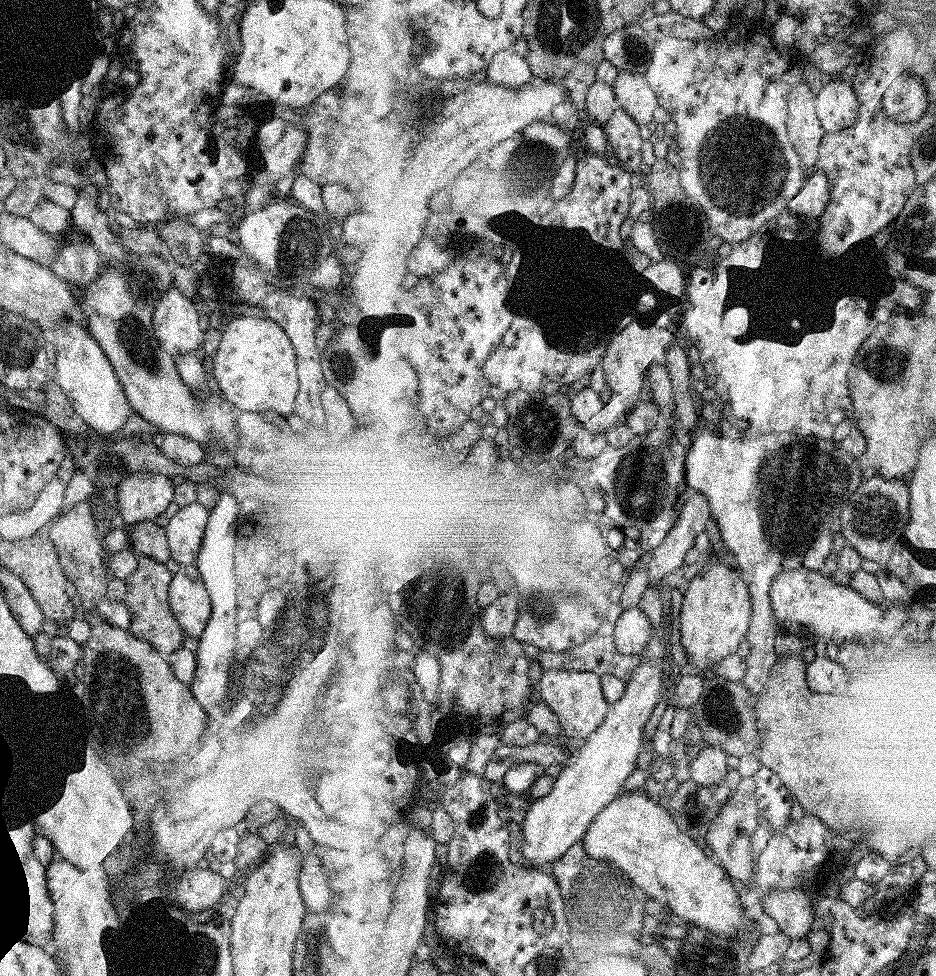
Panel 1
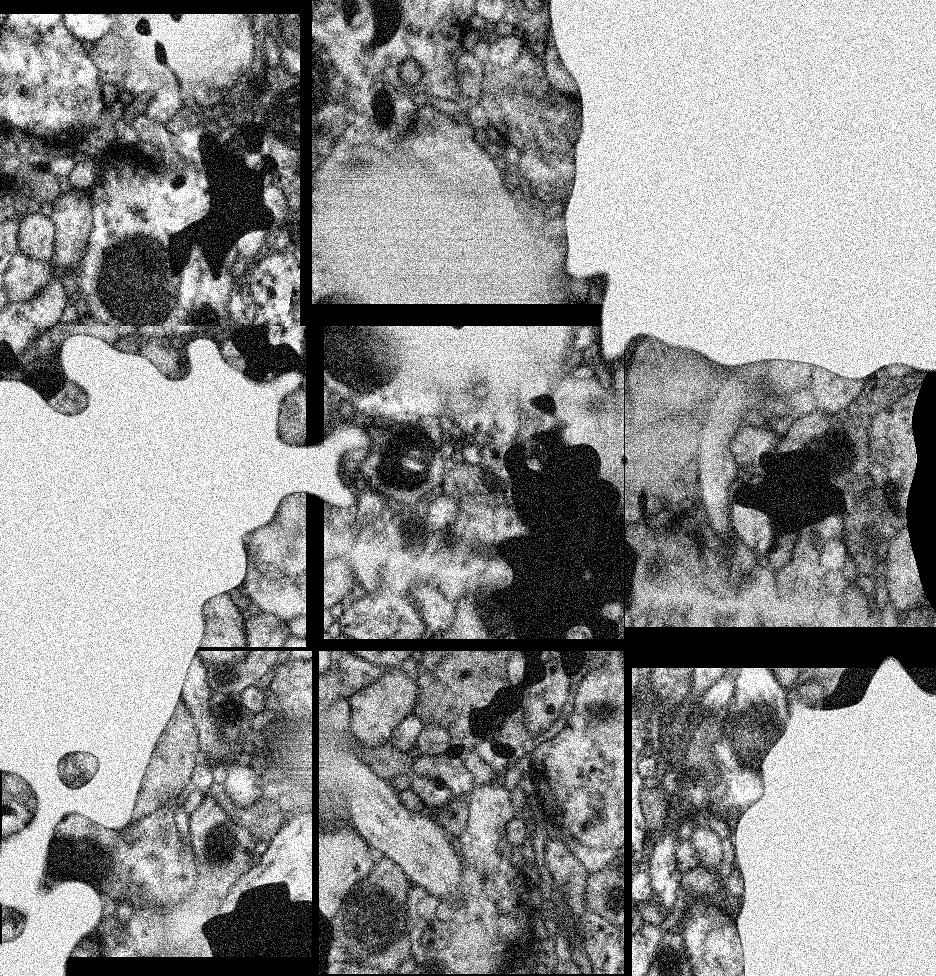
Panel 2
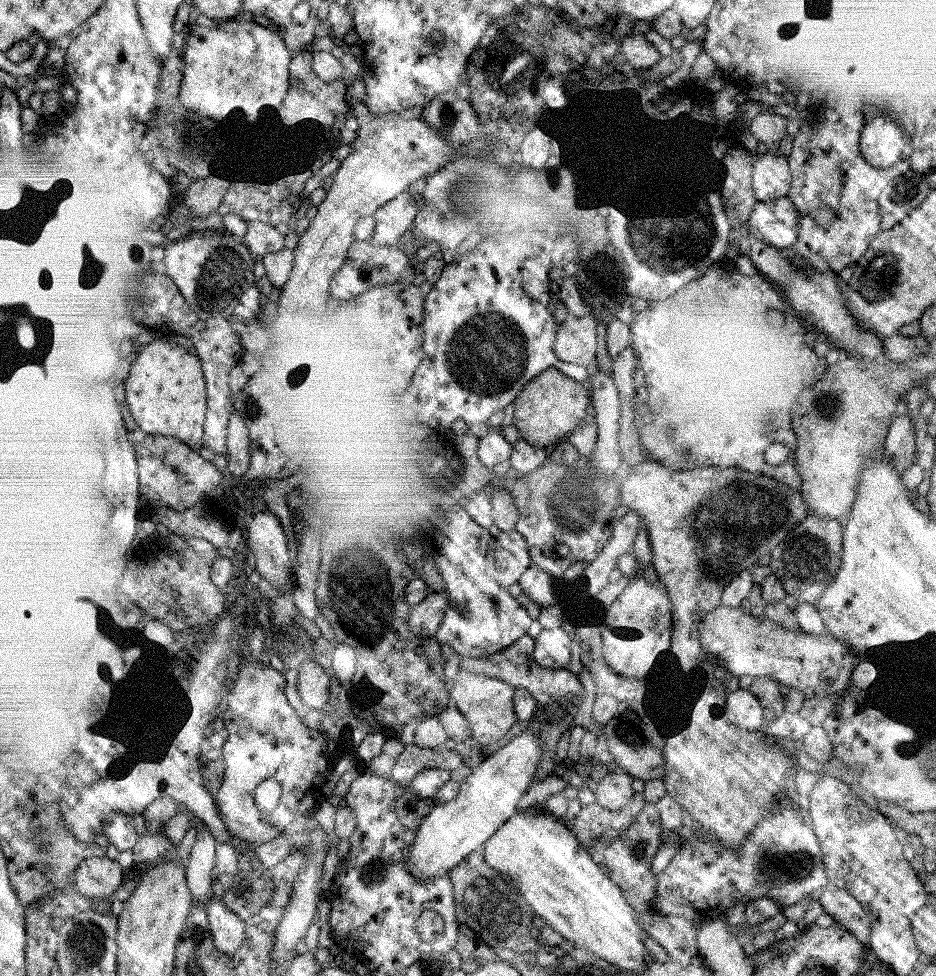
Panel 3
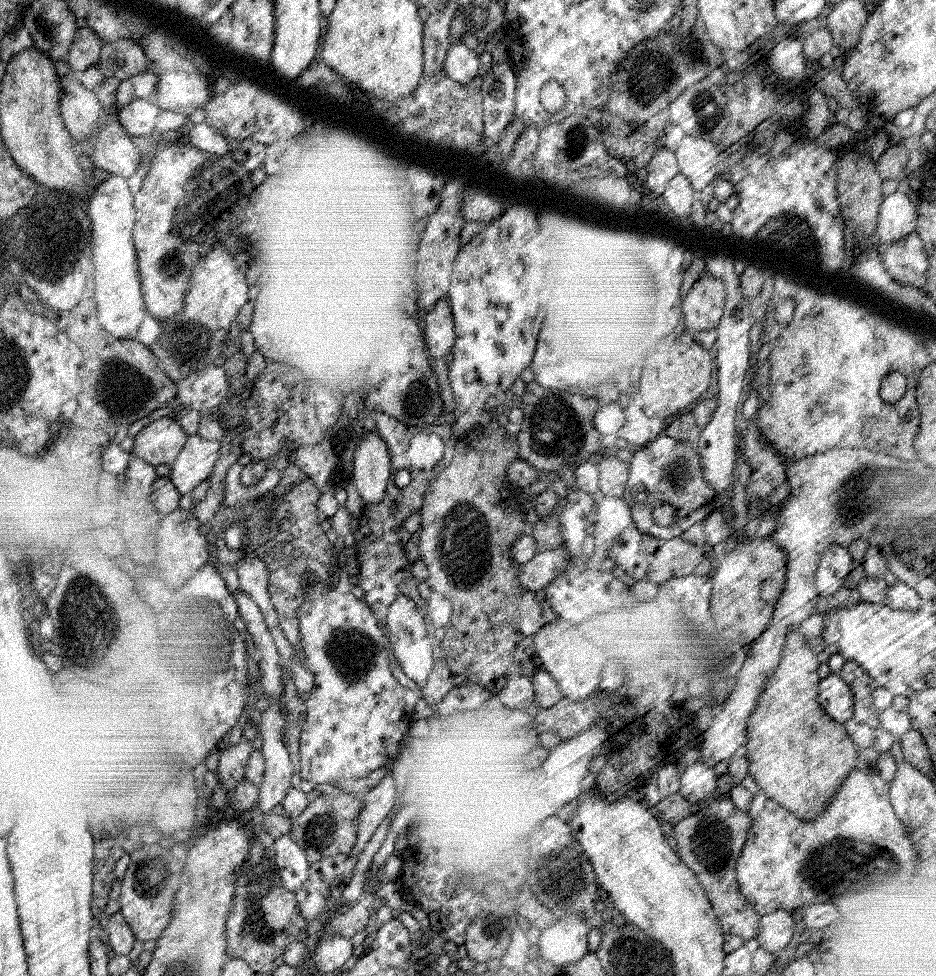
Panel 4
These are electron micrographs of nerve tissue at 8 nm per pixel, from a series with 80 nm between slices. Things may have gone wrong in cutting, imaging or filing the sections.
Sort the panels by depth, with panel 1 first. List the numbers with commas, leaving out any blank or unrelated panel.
1, 3, 2, 4

